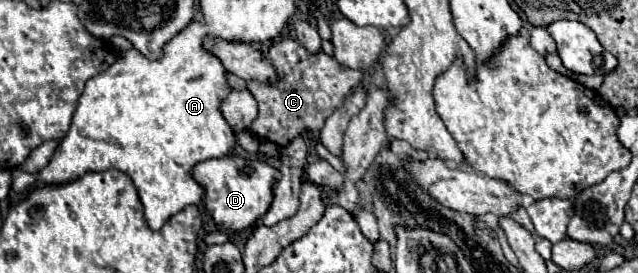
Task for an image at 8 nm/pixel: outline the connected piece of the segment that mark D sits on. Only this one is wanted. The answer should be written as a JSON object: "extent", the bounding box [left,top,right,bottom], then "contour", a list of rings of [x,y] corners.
{"extent":[194,153,280,231],"contour":[[[232,153],[232,155],[226,155],[224,159],[210,159],[210,161],[198,163],[194,167],[194,177],[206,189],[204,203],[212,219],[224,229],[240,231],[250,227],[268,211],[274,199],[274,183],[278,181],[280,171],[264,161],[248,159]]]}

